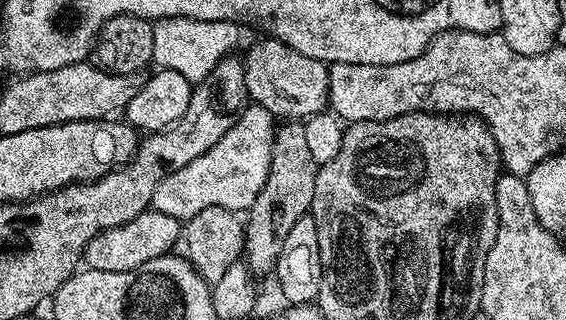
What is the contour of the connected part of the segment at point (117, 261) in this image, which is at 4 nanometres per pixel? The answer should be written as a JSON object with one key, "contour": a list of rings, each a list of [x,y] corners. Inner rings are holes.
{"contour":[[[152,208],[144,210],[135,220],[96,234],[85,249],[84,265],[99,272],[131,272],[131,268],[139,268],[139,264],[147,264],[147,260],[170,253],[173,245],[178,245],[182,229],[182,223],[175,216],[163,216],[163,212]]]}

